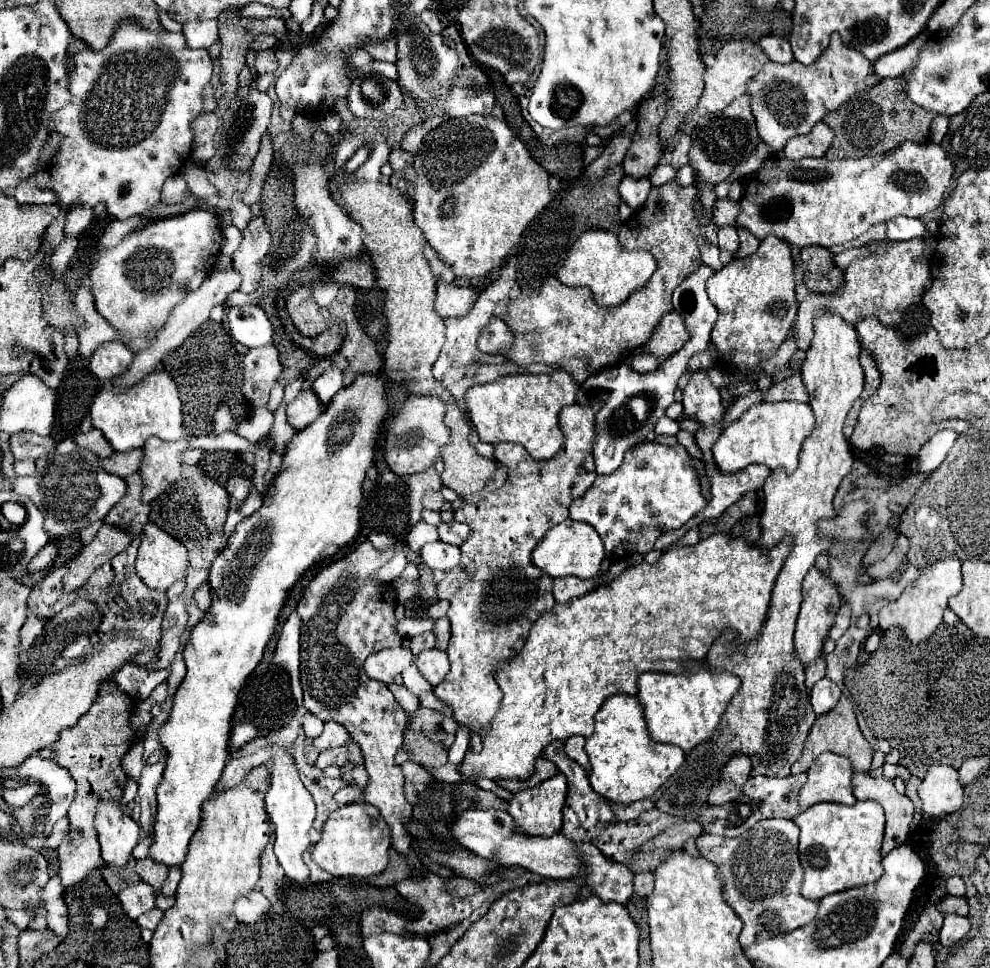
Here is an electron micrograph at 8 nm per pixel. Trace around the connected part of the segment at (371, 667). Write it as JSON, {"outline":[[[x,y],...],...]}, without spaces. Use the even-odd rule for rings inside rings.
{"outline":[[[394,647],[394,649],[382,649],[374,655],[370,655],[364,663],[364,671],[370,679],[382,681],[384,685],[390,685],[396,681],[398,675],[414,661],[414,655],[408,647]]]}

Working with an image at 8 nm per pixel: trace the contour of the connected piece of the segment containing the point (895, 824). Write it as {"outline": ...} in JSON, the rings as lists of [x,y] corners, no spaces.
{"outline":[[[856,773],[852,779],[854,797],[858,801],[878,801],[886,811],[886,831],[884,831],[884,845],[882,855],[888,855],[894,847],[906,843],[910,835],[910,823],[914,815],[914,805],[906,795],[900,795],[894,789],[892,779],[876,779],[868,773]]]}

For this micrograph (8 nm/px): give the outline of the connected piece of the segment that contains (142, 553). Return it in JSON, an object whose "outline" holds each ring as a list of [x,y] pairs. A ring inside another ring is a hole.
{"outline":[[[146,523],[142,531],[142,543],[138,549],[138,557],[136,557],[136,573],[144,581],[144,585],[148,585],[148,589],[154,589],[154,591],[166,591],[174,581],[184,577],[186,567],[188,567],[186,547],[174,541],[168,533],[164,533],[154,523]]]}

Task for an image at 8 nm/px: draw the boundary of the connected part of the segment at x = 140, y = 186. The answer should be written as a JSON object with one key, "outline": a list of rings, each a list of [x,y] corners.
{"outline":[[[128,21],[128,23],[122,23],[116,29],[116,33],[114,33],[114,37],[112,37],[112,41],[108,43],[106,49],[102,49],[100,53],[98,51],[80,51],[80,53],[74,55],[72,63],[76,67],[72,67],[72,71],[70,71],[70,93],[72,93],[70,103],[50,117],[50,129],[58,131],[60,135],[64,135],[62,147],[58,149],[58,153],[48,163],[48,173],[50,173],[50,181],[52,181],[50,189],[56,193],[58,205],[62,209],[72,209],[76,205],[90,205],[90,207],[94,207],[96,203],[104,203],[108,213],[114,215],[116,219],[128,219],[132,215],[144,213],[152,205],[156,205],[160,201],[162,183],[170,175],[176,175],[190,159],[192,139],[194,139],[192,121],[202,113],[202,89],[210,83],[210,77],[212,77],[210,55],[208,55],[206,49],[190,49],[186,45],[186,39],[184,39],[182,33],[170,33],[170,31],[152,33],[152,31],[146,31],[146,29],[138,27],[138,25],[134,25],[134,21]]]}

